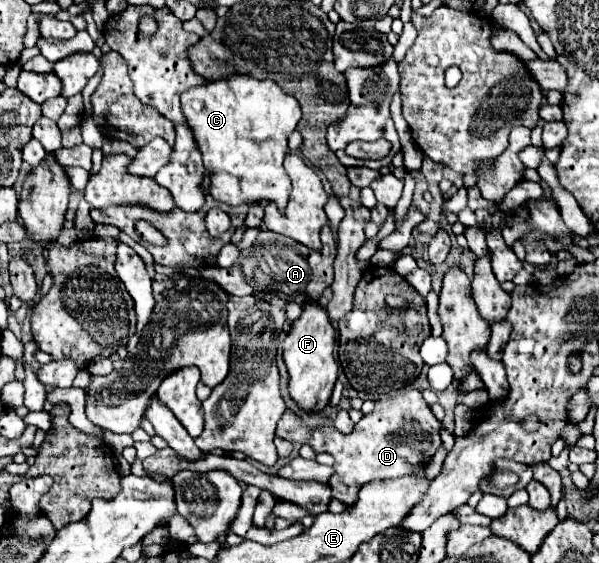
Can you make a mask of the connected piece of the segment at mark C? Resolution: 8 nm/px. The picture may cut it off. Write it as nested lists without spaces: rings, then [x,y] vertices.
[[[235,73],[185,91],[181,107],[203,153],[203,163],[211,173],[209,193],[213,199],[227,205],[275,201],[284,213],[291,181],[283,169],[283,157],[287,155],[287,137],[301,119],[295,97],[285,93],[275,81],[259,81]]]

